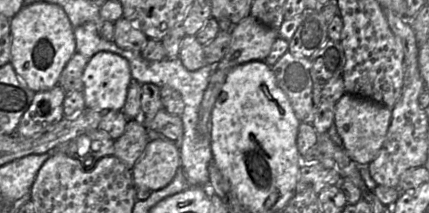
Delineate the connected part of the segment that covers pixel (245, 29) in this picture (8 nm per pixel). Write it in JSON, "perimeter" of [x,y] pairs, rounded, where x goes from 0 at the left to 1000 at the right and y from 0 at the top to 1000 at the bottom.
{"perimeter":[[[587,75],[571,80],[559,108],[543,122],[538,192],[529,249],[520,277],[497,315],[487,394],[478,423],[462,535],[459,610],[473,648],[492,657],[492,535],[515,408],[536,329],[545,315],[583,291],[615,286],[632,239],[634,211],[648,178],[646,141],[620,127]]]}

